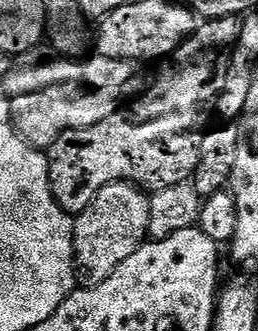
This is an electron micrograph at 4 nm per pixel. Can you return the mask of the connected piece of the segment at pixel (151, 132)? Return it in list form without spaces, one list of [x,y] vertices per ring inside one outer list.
[[[228,16],[227,18],[215,18],[214,20],[198,23],[197,29],[195,29],[195,31],[193,31],[192,34],[168,56],[164,63],[160,65],[160,67],[162,66],[161,77],[159,77],[146,92],[144,89],[140,95],[128,101],[118,112],[111,114],[111,118],[103,118],[103,122],[95,122],[95,126],[69,129],[69,131],[64,132],[64,134],[49,147],[47,150],[49,158],[49,181],[51,182],[53,197],[57,199],[62,210],[70,214],[81,212],[92,202],[95,198],[95,194],[99,190],[103,190],[103,186],[107,186],[108,184],[128,182],[136,184],[138,188],[144,190],[146,193],[152,194],[159,190],[167,190],[167,186],[179,186],[180,184],[192,181],[195,170],[199,166],[199,150],[201,149],[201,143],[203,142],[207,129],[210,127],[209,116],[211,120],[217,107],[217,100],[223,94],[223,82],[227,82],[227,70],[231,66],[233,51],[239,42],[241,21],[242,17],[240,16]]]

